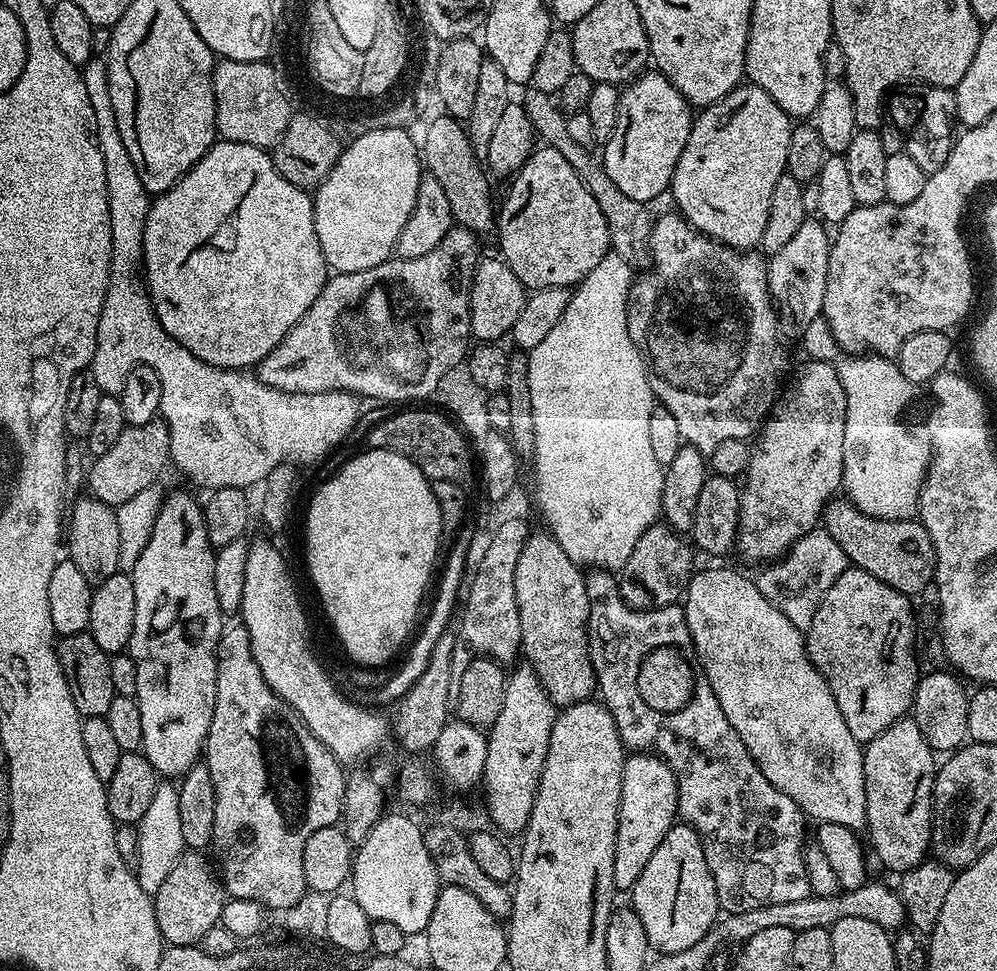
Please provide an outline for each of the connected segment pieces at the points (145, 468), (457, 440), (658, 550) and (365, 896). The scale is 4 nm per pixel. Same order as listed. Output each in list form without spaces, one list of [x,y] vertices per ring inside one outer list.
[[[157,418],[146,422],[146,426],[125,426],[122,434],[118,434],[118,442],[106,450],[106,454],[95,457],[91,461],[92,469],[88,472],[88,484],[91,495],[101,500],[103,504],[118,506],[138,490],[146,490],[150,485],[157,483],[161,478],[160,471],[170,464],[170,434],[168,425],[163,419]]]
[[[408,406],[405,412],[396,412],[393,416],[385,418],[381,424],[376,424],[368,432],[369,449],[381,448],[382,450],[390,450],[394,454],[402,454],[402,458],[410,458],[410,462],[414,462],[414,466],[418,466],[418,470],[422,470],[422,474],[430,481],[454,482],[465,486],[471,485],[472,468],[474,472],[474,452],[468,449],[470,440],[467,435],[443,411],[424,408],[428,406]]]
[[[657,522],[638,538],[638,546],[618,572],[622,598],[631,608],[665,608],[683,597],[692,581],[694,548],[681,533],[672,531],[667,524]]]
[[[382,815],[376,825],[370,829],[368,836],[355,849],[350,894],[358,902],[358,906],[366,910],[366,914],[372,921],[394,922],[394,926],[398,926],[398,930],[406,934],[427,933],[430,914],[434,914],[434,902],[438,898],[441,887],[442,881],[430,858],[430,850],[426,850],[421,825],[416,825],[408,816]]]

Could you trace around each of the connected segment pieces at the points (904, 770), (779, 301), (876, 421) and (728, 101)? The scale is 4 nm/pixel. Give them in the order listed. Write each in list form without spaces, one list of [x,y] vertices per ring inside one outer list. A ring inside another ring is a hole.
[[[905,718],[894,722],[864,748],[866,782],[866,833],[876,856],[896,874],[908,872],[924,862],[932,842],[932,788],[936,784],[938,760],[922,738],[918,722]]]
[[[806,218],[802,226],[798,226],[794,238],[790,238],[782,250],[767,257],[768,291],[772,293],[772,303],[785,337],[803,337],[806,326],[821,319],[826,298],[829,247],[829,229],[819,219]]]
[[[844,354],[841,360],[835,361],[836,373],[842,382],[842,390],[846,394],[846,422],[844,423],[844,479],[842,481],[843,491],[850,497],[856,508],[866,515],[873,516],[876,519],[908,519],[911,520],[917,515],[920,506],[920,491],[924,485],[924,475],[928,473],[928,461],[930,459],[929,449],[926,447],[923,439],[915,440],[910,433],[904,429],[904,424],[896,420],[904,412],[904,407],[912,400],[914,385],[906,378],[902,378],[902,370],[898,370],[895,359],[887,356],[878,356],[875,354]]]
[[[755,86],[735,88],[733,92],[726,94],[718,102],[707,105],[701,112],[704,113],[701,116],[699,113],[692,121],[692,129],[686,138],[686,146],[682,150],[682,158],[678,158],[678,166],[672,175],[670,197],[672,196],[673,202],[676,203],[674,205],[675,211],[683,216],[702,236],[708,236],[728,248],[737,250],[755,249],[763,241],[764,231],[766,230],[766,218],[770,218],[770,197],[774,195],[774,185],[778,182],[778,178],[782,178],[786,174],[790,138],[792,137],[792,129],[794,127],[793,121],[784,113],[782,106],[778,106],[778,102],[774,102],[774,98],[770,98],[770,94],[766,94],[766,90]]]

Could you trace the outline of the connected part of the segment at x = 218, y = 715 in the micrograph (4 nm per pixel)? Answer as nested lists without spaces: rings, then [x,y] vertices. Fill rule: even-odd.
[[[242,622],[229,623],[216,647],[216,701],[214,702],[214,718],[210,722],[208,743],[206,745],[206,763],[210,770],[210,778],[214,778],[214,838],[212,848],[220,859],[218,872],[222,877],[225,893],[231,899],[253,900],[263,904],[269,910],[285,910],[294,906],[306,893],[304,875],[302,874],[302,850],[306,846],[306,838],[314,834],[314,830],[331,828],[341,819],[344,811],[344,787],[346,772],[343,772],[341,761],[300,720],[300,715],[293,710],[272,687],[262,678],[262,670],[258,670],[258,662],[254,662],[252,639]]]

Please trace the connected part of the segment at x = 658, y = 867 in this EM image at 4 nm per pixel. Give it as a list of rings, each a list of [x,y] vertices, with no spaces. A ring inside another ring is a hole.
[[[677,822],[658,842],[646,870],[630,889],[630,906],[646,926],[649,949],[660,954],[690,950],[710,930],[722,909],[702,850],[700,835],[689,824]]]

